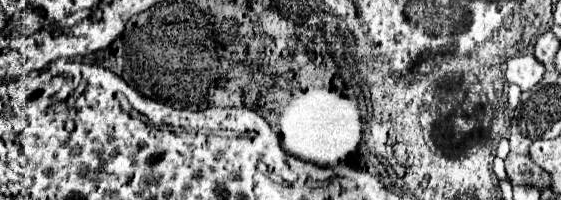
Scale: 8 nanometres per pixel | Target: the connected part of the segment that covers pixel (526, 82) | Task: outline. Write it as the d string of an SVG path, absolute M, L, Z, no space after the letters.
M531 54L515 56L507 62L505 78L509 84L517 84L521 90L533 88L545 74L545 66Z

